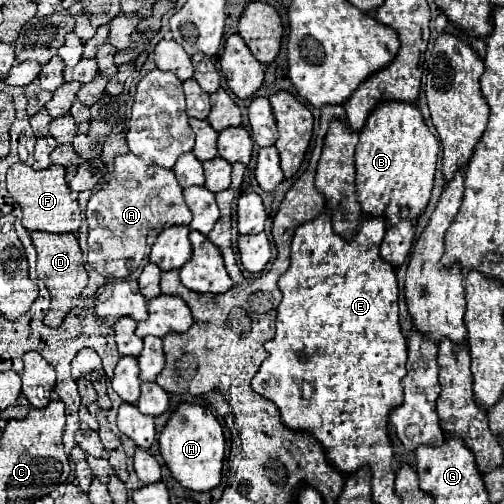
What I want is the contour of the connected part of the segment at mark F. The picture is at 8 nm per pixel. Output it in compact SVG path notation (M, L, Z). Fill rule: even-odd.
M12 164L6 174L8 196L22 208L22 226L26 230L44 232L76 232L82 224L78 202L64 180L64 166L48 166L34 170L26 164Z

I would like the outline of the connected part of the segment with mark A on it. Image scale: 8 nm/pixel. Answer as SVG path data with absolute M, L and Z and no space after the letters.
M132 152L114 158L112 180L104 182L102 188L90 196L86 206L86 220L88 220L88 264L102 274L104 278L126 278L130 276L142 262L146 252L146 234L148 230L168 228L174 224L190 224L190 208L182 196L182 188L170 168L162 166L146 166L138 156Z

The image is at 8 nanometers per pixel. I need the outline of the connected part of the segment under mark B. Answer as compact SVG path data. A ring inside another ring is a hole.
M398 100L380 102L370 112L364 128L360 130L360 142L356 146L356 196L362 206L362 212L368 216L386 216L390 224L396 224L400 218L416 220L430 200L438 150L440 144L436 136L430 132L416 104Z

